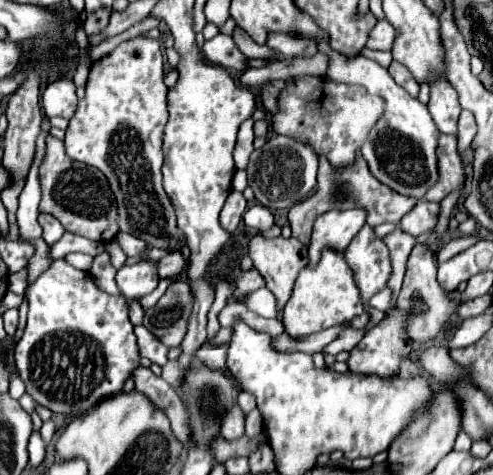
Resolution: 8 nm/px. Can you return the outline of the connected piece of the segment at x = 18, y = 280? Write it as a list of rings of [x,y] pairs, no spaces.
[[[25,269],[9,275],[9,291],[17,293],[17,295],[23,295],[25,289],[27,289],[27,271]]]

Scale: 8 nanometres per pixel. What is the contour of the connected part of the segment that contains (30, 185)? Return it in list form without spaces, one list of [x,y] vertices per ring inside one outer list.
[[[41,129],[37,135],[37,147],[35,147],[35,159],[31,165],[31,171],[27,175],[27,185],[19,195],[19,211],[17,211],[17,223],[21,229],[23,237],[37,239],[43,235],[43,227],[39,225],[39,199],[41,199],[41,189],[39,189],[39,163],[45,157],[45,137],[49,131]]]

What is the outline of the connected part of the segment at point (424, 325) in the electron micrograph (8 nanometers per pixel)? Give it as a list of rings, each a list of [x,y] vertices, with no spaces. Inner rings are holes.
[[[417,245],[411,251],[411,257],[407,261],[405,281],[403,281],[401,293],[397,297],[397,307],[405,309],[409,313],[409,335],[411,335],[411,339],[417,343],[425,343],[425,341],[433,339],[445,327],[445,323],[449,321],[455,307],[463,301],[465,301],[465,297],[461,297],[461,293],[457,295],[457,291],[455,291],[449,295],[445,289],[441,289],[441,285],[437,283],[433,251],[427,245]]]

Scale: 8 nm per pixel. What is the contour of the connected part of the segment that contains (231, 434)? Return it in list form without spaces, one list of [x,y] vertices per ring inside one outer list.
[[[235,403],[235,405],[225,413],[225,417],[223,417],[223,421],[221,421],[221,431],[219,431],[219,435],[221,435],[223,439],[227,439],[227,441],[235,441],[235,439],[243,437],[243,433],[245,433],[245,415],[243,415],[243,411],[239,409],[239,405]]]

